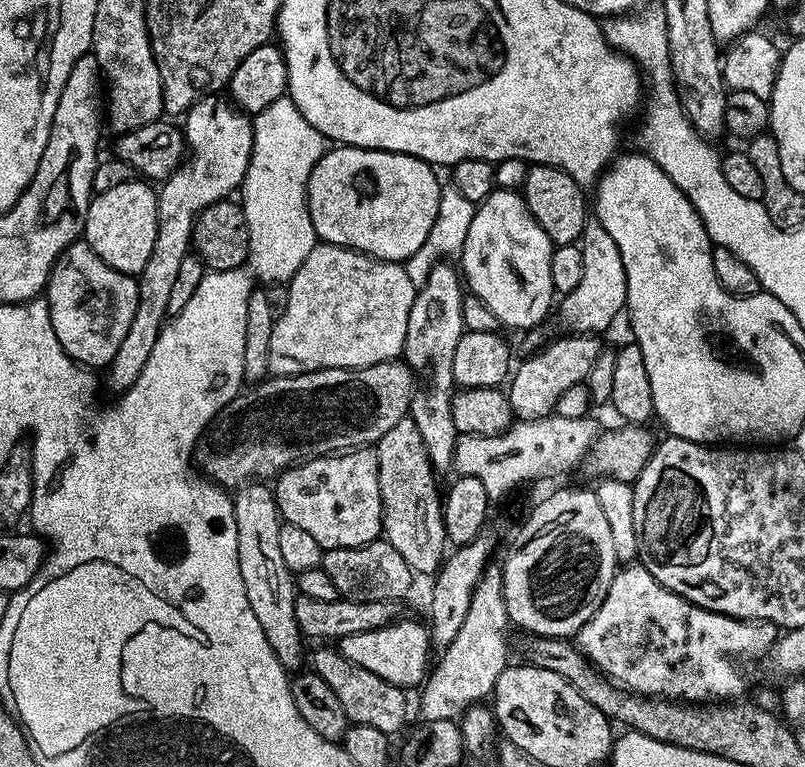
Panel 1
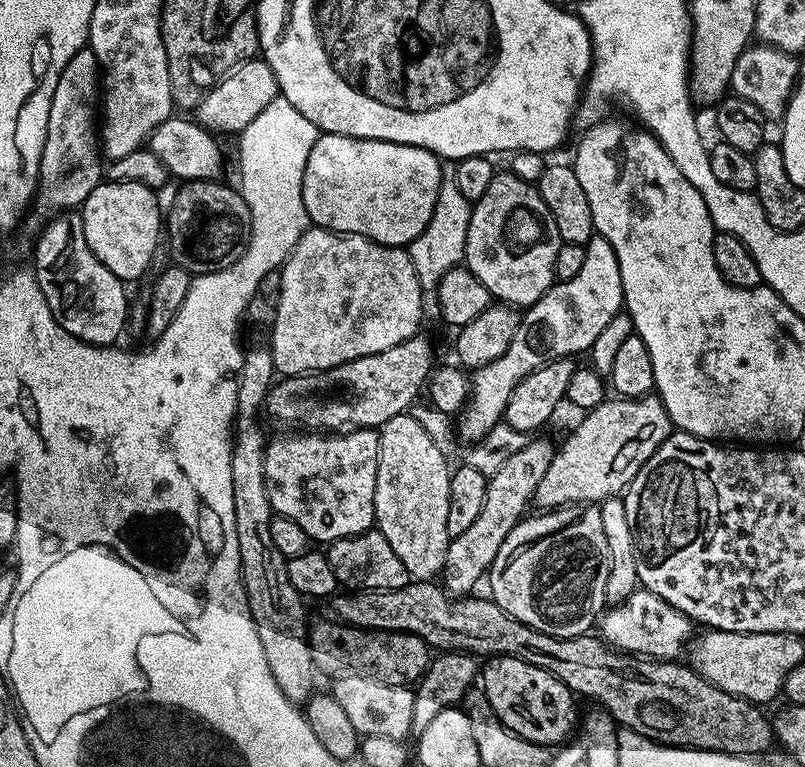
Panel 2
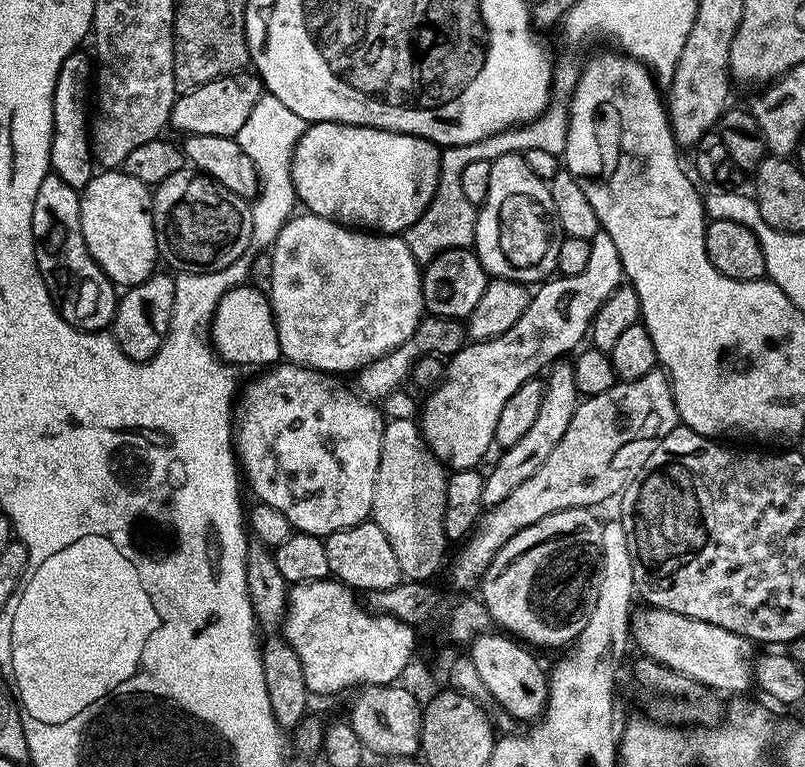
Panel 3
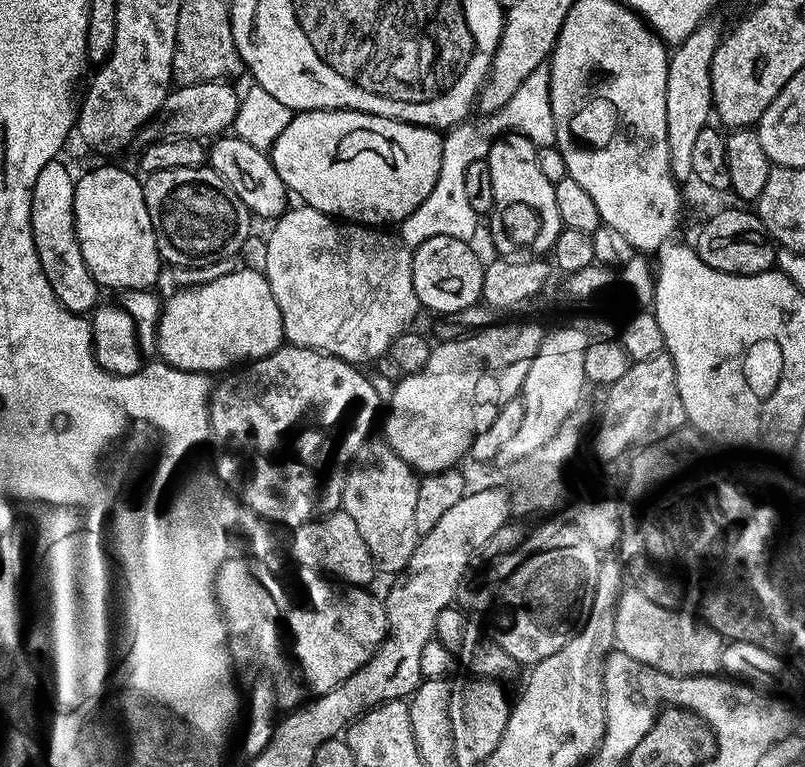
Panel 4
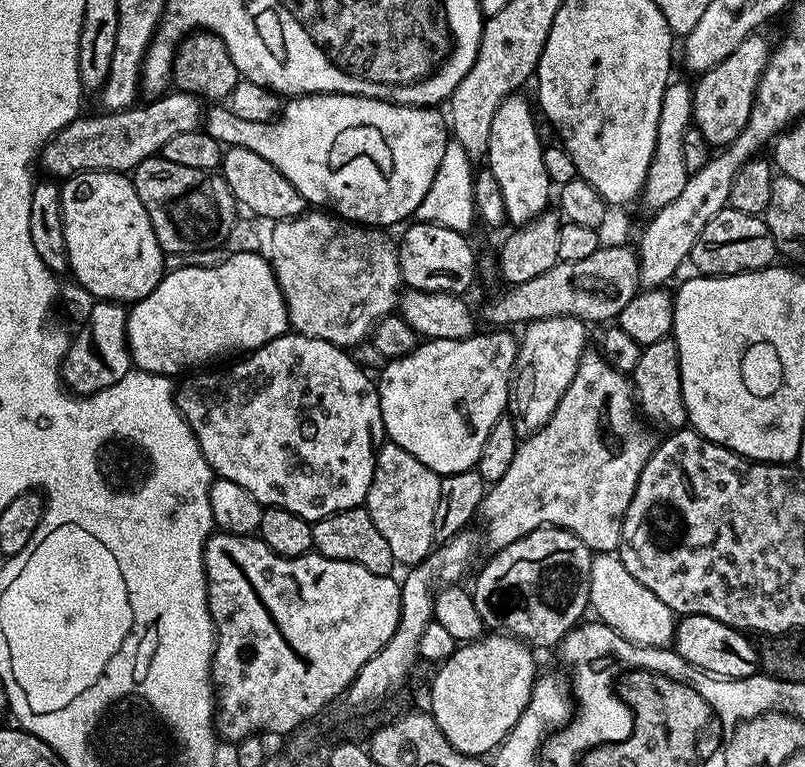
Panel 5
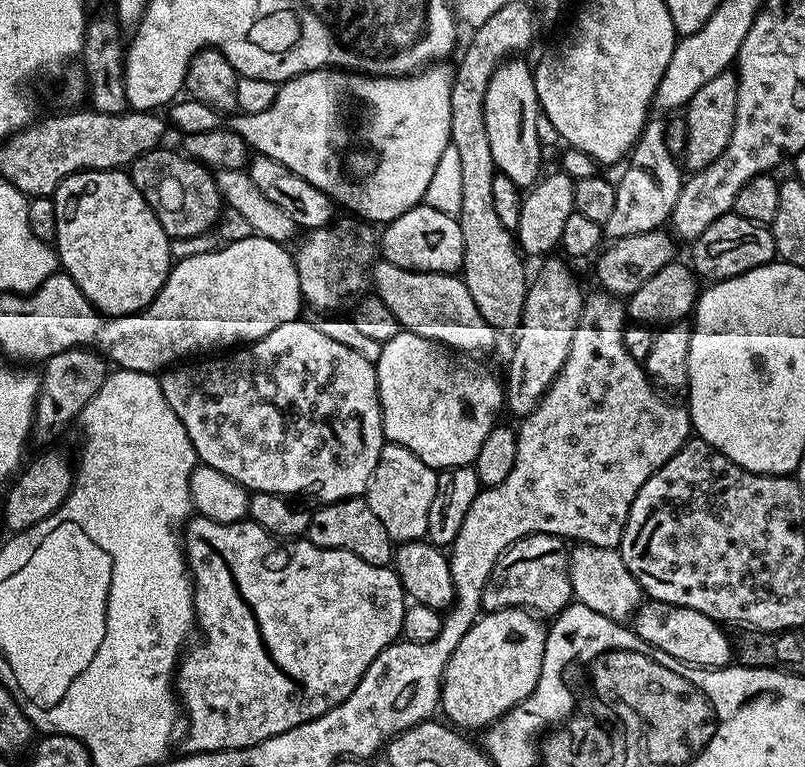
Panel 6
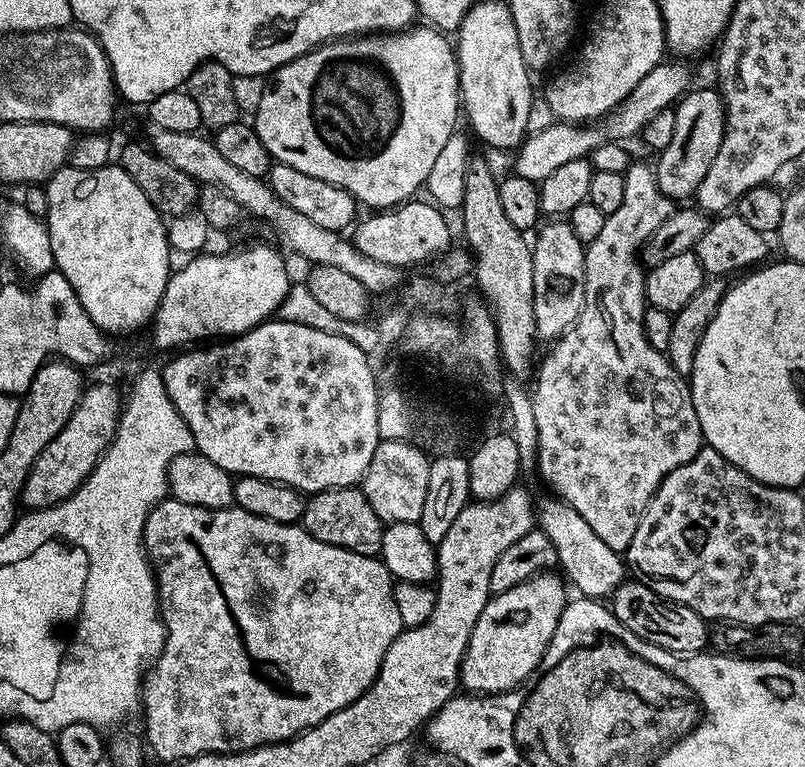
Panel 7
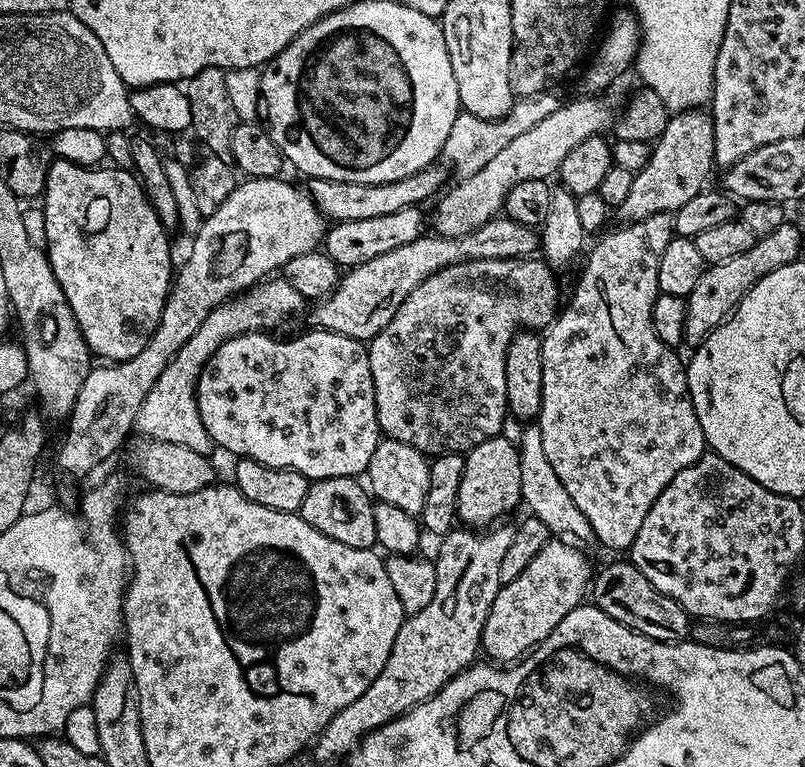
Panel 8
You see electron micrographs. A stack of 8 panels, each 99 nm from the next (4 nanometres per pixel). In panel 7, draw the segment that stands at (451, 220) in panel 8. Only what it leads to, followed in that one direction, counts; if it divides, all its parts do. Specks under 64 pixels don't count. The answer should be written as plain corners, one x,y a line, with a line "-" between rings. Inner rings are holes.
680,60
673,61
661,61
658,66
650,70
646,77
638,82
626,100
615,111
609,113
601,124
578,125
572,122
551,122
552,124
538,129
536,133
533,131
525,135
523,144
515,153
515,156
517,155
515,175
539,182
550,174
554,174
558,166
587,157
592,150
604,145
606,141
624,142
627,141
626,138
637,137
658,112
675,105
691,87
690,72
684,65
687,63

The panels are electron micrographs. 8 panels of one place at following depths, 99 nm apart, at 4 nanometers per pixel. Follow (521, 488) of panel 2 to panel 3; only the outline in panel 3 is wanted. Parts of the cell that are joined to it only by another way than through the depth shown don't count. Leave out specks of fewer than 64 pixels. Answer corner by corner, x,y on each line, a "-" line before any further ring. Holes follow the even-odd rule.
557,362
547,369
544,380
544,393
542,394
542,406
538,406
538,418
530,426
529,432
522,437
519,442
514,442
514,446
503,449
496,460
496,465
492,468
492,473
484,476
484,489
482,498
484,504
491,506
502,502
510,494
510,490
522,486
542,462
546,462
546,457
550,455
550,450
558,446
562,434
566,434
566,426
570,426
570,418
574,418
574,410
578,403
578,393
574,386
574,370
571,363

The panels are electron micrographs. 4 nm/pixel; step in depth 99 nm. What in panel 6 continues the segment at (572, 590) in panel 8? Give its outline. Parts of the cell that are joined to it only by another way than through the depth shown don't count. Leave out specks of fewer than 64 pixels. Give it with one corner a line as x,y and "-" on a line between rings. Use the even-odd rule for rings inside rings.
503,608
497,612
484,612
474,626
466,630
466,638
462,638
454,654
450,654
450,662
446,662
444,678
440,682
440,708
448,715
449,725
460,730
487,729
499,716
506,715
531,694
538,682
538,674
542,674
542,658
548,637
545,625
543,628
539,622
527,608

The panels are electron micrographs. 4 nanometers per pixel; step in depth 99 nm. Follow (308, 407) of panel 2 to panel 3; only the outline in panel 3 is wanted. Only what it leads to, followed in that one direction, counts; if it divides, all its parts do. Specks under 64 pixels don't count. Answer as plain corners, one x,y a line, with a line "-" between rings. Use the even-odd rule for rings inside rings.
425,314
420,317
414,334
410,334
410,338
406,342
402,342
402,346
390,350
382,358
378,358
359,369
358,375
355,377
355,379
357,378
355,387
369,401
383,401
391,392
405,387
406,381
412,375
412,367
415,366
421,356
451,358
459,348
464,347
465,343
466,328
459,319
450,316

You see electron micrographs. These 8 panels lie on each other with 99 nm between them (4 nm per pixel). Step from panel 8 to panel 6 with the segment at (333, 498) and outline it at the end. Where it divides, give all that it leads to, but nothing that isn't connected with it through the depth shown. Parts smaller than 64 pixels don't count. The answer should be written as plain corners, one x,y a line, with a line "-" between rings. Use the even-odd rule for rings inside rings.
367,499
339,500
333,504
319,505
312,512
306,539
319,548
346,550
362,562
370,562
375,568
386,568
394,560
394,541
386,534
386,526
370,510

